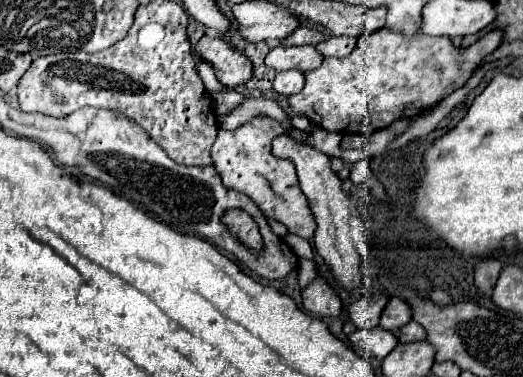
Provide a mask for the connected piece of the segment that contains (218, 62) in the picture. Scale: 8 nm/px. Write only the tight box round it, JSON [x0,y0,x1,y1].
[194,36,252,88]

